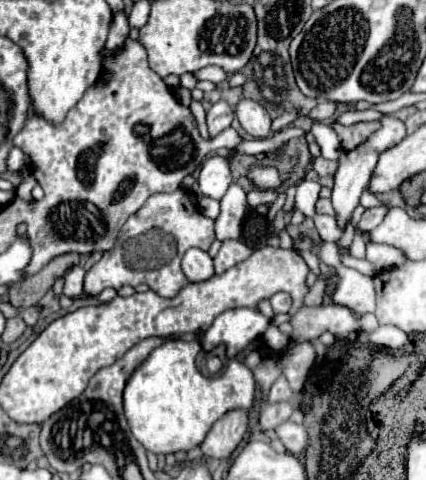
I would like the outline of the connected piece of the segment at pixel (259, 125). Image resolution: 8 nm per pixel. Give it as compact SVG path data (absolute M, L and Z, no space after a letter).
M242 98L236 104L236 118L240 126L254 138L266 138L270 134L270 116L266 108L254 100Z

